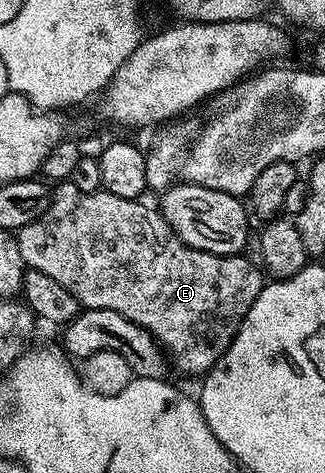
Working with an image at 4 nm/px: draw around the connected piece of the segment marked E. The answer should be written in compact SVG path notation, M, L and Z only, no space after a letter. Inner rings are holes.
M61 182L56 185L53 192L53 200L49 204L47 210L39 218L35 218L35 222L31 222L27 226L23 226L16 233L18 240L19 252L25 252L22 262L26 269L34 268L43 274L47 274L47 278L55 278L55 282L59 282L59 286L63 286L77 299L78 305L82 309L102 308L103 310L115 310L115 314L123 314L123 318L127 318L131 322L135 322L139 327L146 328L151 333L153 339L161 345L166 357L181 372L186 372L189 376L200 377L209 371L216 364L217 359L231 346L231 342L235 338L235 334L239 330L239 326L243 322L243 318L247 314L247 310L251 306L251 302L255 302L255 298L261 293L263 287L263 272L256 263L252 264L248 260L250 257L245 254L235 256L216 256L210 252L204 252L198 248L190 248L184 244L173 232L173 227L165 221L165 217L161 215L156 207L148 208L147 205L141 204L140 199L128 200L127 198L119 198L115 194L104 190L93 190L97 192L84 192L77 185L77 182Z

